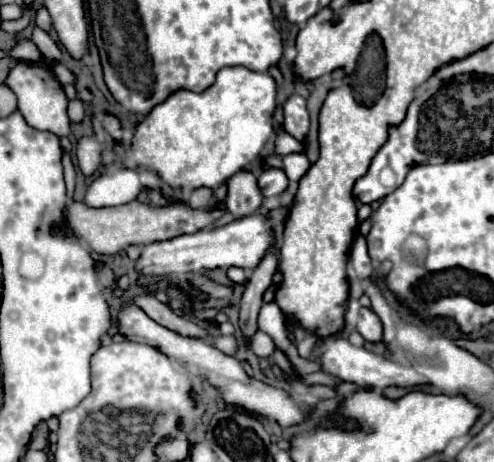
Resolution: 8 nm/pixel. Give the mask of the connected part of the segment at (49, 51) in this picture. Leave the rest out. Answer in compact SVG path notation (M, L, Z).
M34 28L34 36L32 36L32 40L34 40L34 44L38 46L42 58L46 58L46 60L50 60L50 62L60 62L60 60L62 60L62 52L60 52L60 48L56 46L56 42L54 42L44 30Z

